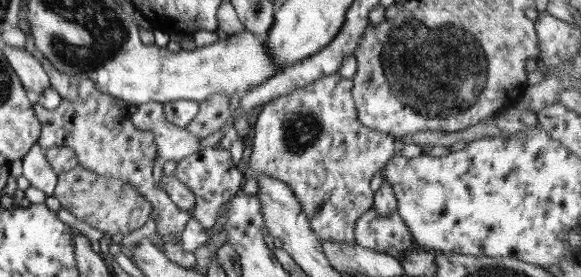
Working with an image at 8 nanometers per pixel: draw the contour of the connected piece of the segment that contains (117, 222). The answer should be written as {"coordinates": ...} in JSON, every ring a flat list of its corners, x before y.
{"coordinates":[[80,164,70,171,57,174,54,198,77,220,111,236,118,233,125,236,142,228,153,213,152,204,138,188,134,188,134,184,130,184,128,180,102,176]]}

